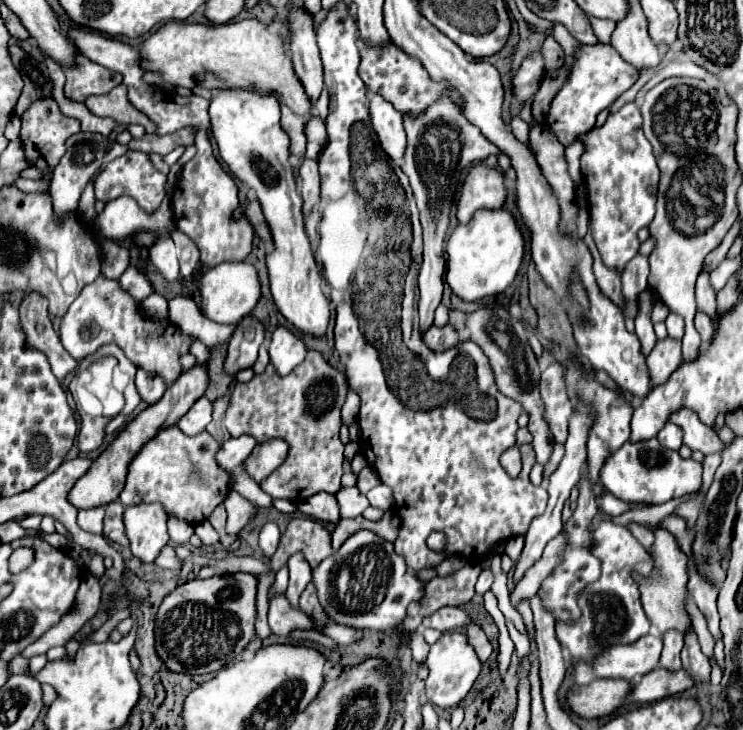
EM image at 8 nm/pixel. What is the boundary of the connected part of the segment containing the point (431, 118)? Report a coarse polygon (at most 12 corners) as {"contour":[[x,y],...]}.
{"contour":[[447,96],[403,116],[423,230],[419,332],[443,294],[461,170],[503,154]]}

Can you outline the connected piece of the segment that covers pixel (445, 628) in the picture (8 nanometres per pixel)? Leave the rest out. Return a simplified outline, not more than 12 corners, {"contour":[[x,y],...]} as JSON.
{"contour":[[445,606],[423,618],[423,628],[449,632],[467,624],[469,614]]}

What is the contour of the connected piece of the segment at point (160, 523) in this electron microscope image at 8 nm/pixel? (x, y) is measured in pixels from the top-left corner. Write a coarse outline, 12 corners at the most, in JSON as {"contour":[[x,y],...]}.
{"contour":[[159,502],[127,506],[123,524],[131,552],[153,562],[169,544]]}

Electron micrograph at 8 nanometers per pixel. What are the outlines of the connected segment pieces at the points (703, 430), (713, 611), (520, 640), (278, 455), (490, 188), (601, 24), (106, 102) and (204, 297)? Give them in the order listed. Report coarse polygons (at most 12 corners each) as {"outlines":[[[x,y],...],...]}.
{"outlines":[[[679,410],[669,422],[683,428],[683,444],[705,456],[723,442],[695,412]],[[691,568],[689,596],[707,620],[715,640],[721,640],[717,594],[711,582]],[[509,622],[507,628],[515,645],[519,662],[530,652],[529,638],[519,633]],[[287,444],[255,446],[245,466],[261,482],[285,460]],[[469,168],[457,198],[457,222],[505,202],[503,172]],[[591,18],[599,42],[609,42],[615,22]],[[123,84],[103,96],[87,96],[95,116],[125,126],[141,124],[149,134],[155,124],[131,106]],[[223,262],[199,280],[199,310],[237,324],[261,296],[249,262]]]}

